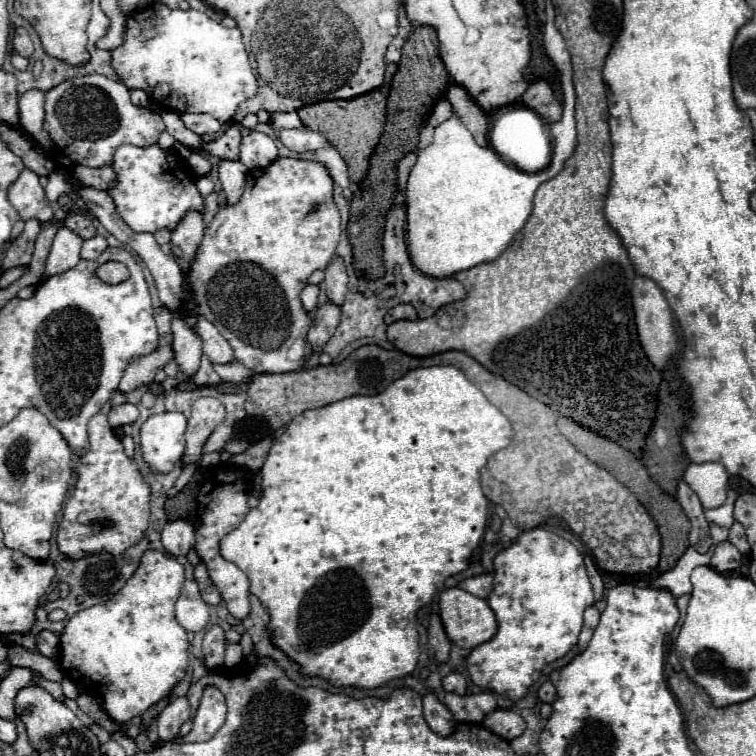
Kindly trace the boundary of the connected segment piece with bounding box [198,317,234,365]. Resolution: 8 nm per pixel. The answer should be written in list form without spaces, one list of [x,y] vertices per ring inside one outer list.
[[[198,317],[198,333],[202,337],[202,351],[208,355],[208,359],[212,363],[228,365],[234,361],[234,351],[232,351],[230,343],[204,317]]]

